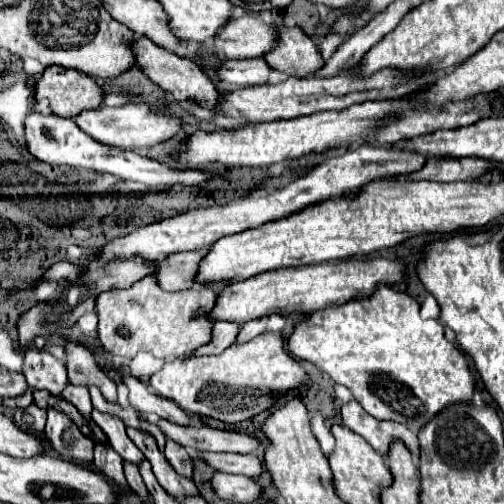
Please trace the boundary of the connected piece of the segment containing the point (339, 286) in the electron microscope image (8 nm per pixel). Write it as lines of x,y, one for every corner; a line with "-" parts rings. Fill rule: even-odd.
388,259
374,261
332,261
306,267
284,267
258,273
244,281
228,283
216,295
216,305
210,311
210,321
238,321
240,325
272,313
312,313
326,307
336,307
358,293
372,293
378,283
396,283
404,275
404,265

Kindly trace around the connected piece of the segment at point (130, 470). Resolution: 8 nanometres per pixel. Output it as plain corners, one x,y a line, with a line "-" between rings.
124,461
124,475
126,475
126,481
128,481
130,489
132,489
144,503
148,503
148,491
146,491
146,487
144,487
144,483
142,483
140,473
138,473
138,465
132,465
132,463
126,463
126,461

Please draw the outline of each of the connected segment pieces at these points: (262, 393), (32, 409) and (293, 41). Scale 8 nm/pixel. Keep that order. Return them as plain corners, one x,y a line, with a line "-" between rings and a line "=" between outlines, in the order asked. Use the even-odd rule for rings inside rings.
262,333
244,345
232,345
220,355
172,359
156,371
148,385
150,389
174,401
182,411
214,417
224,423
240,423
254,417
276,403
280,395
300,387
306,381
306,371
286,353
280,333
=
30,405
26,411
18,415
18,425
30,433
42,433
44,423
46,423
46,411
36,405
=
286,23
278,27
278,41
264,59
270,67
294,77
308,77
324,65
314,41
300,27
288,27

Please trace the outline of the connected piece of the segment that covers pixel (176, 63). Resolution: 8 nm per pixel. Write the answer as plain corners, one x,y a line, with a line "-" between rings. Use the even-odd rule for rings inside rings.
136,37
130,47
134,49
136,55
136,65
140,67
140,71
150,77
152,83
156,83
162,91
172,93
174,99
184,101
184,99
194,99
196,103
200,103
204,109
214,109
214,105
218,103
218,91
214,87
214,83
210,81
208,75
204,75
204,71
198,67
196,61
190,61
186,57
178,57
176,53
170,53
168,49
162,49
158,45
154,45
148,37

